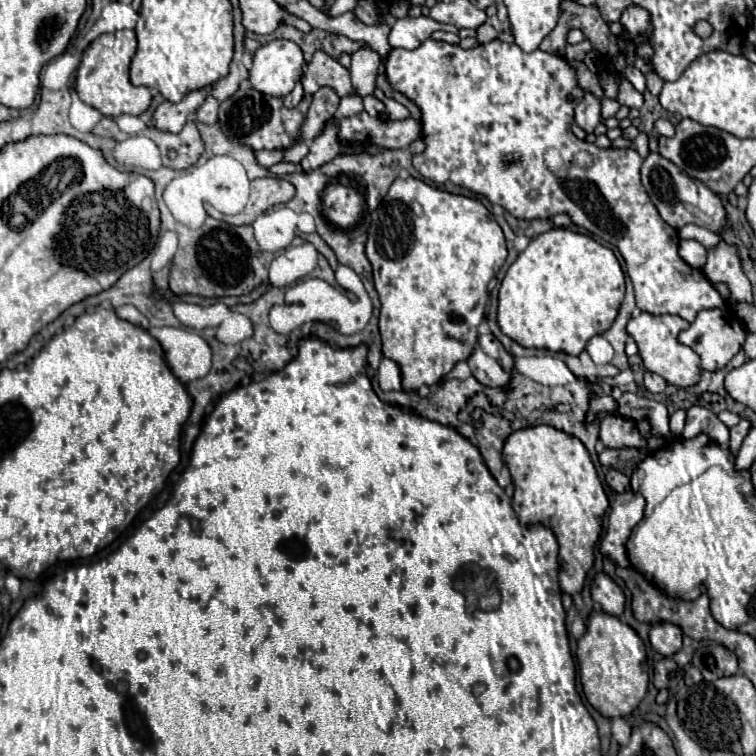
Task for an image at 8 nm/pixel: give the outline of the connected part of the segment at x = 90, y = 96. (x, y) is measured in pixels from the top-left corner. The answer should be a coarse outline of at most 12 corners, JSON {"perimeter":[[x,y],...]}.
{"perimeter":[[134,30],[100,34],[76,72],[82,102],[104,116],[142,114],[132,86]]}

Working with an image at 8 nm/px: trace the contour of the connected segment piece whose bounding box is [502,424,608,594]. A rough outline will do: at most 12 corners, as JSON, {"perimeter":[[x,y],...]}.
{"perimeter":[[512,432],[502,458],[520,524],[560,546],[560,588],[580,592],[606,492],[580,440]]}

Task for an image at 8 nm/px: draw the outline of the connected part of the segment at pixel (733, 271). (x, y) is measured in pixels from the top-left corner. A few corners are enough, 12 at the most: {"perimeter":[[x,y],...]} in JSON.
{"perimeter":[[720,240],[702,272],[724,282],[734,300],[752,302],[738,248]]}

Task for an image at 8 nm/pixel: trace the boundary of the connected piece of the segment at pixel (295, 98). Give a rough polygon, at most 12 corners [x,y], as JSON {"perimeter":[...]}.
{"perimeter":[[296,82],[294,90],[284,98],[286,108],[298,106],[304,96],[302,84]]}

